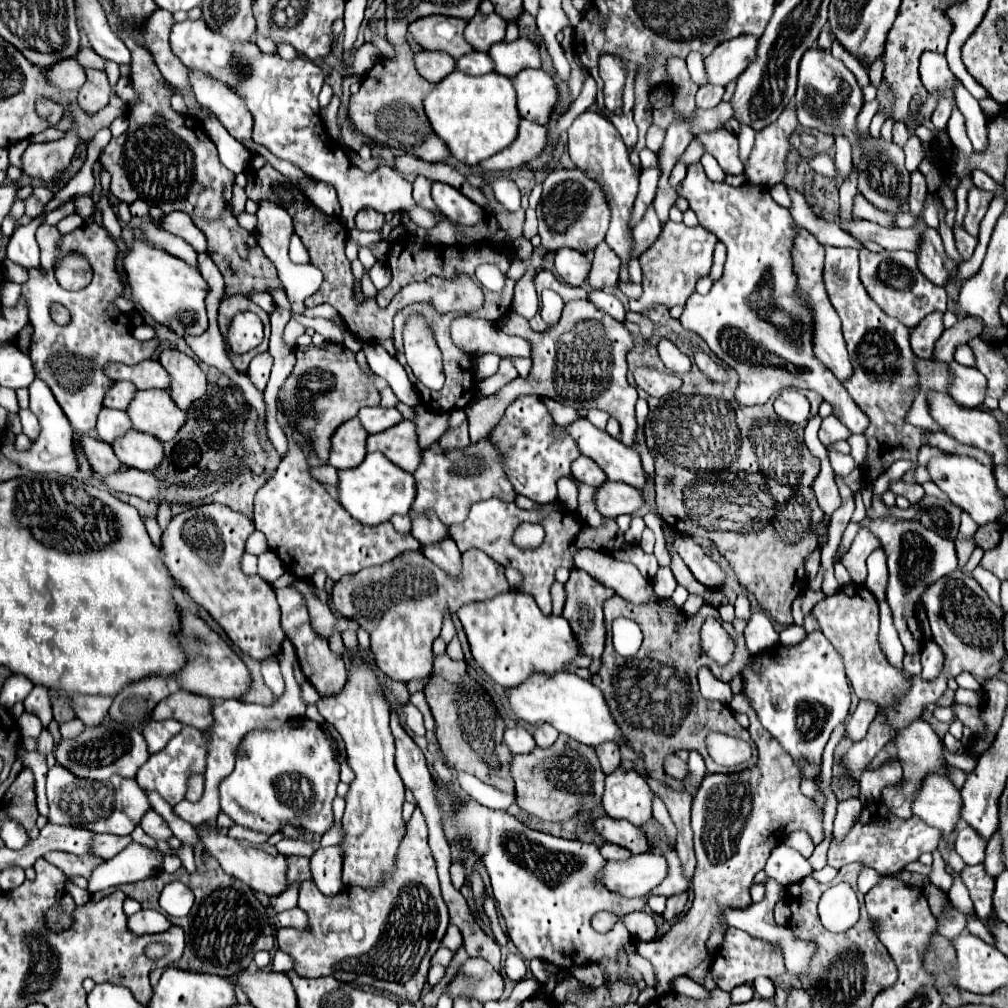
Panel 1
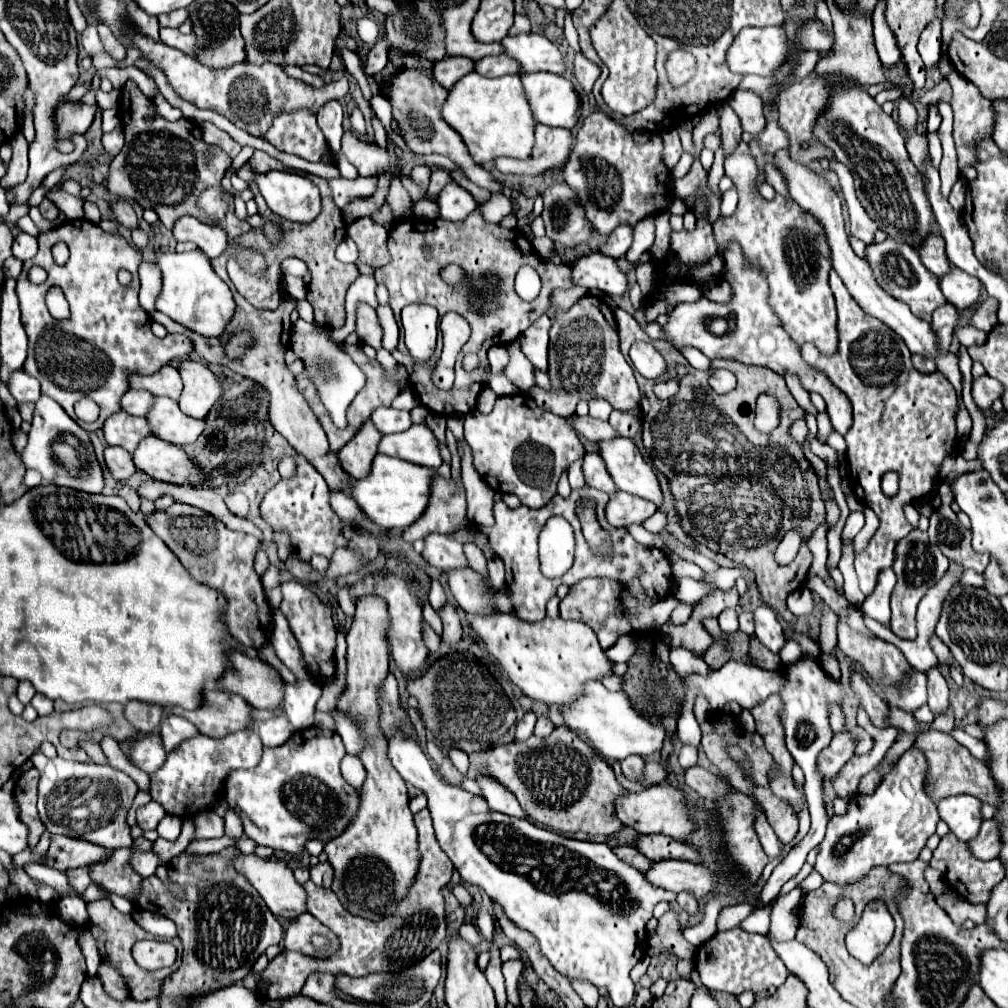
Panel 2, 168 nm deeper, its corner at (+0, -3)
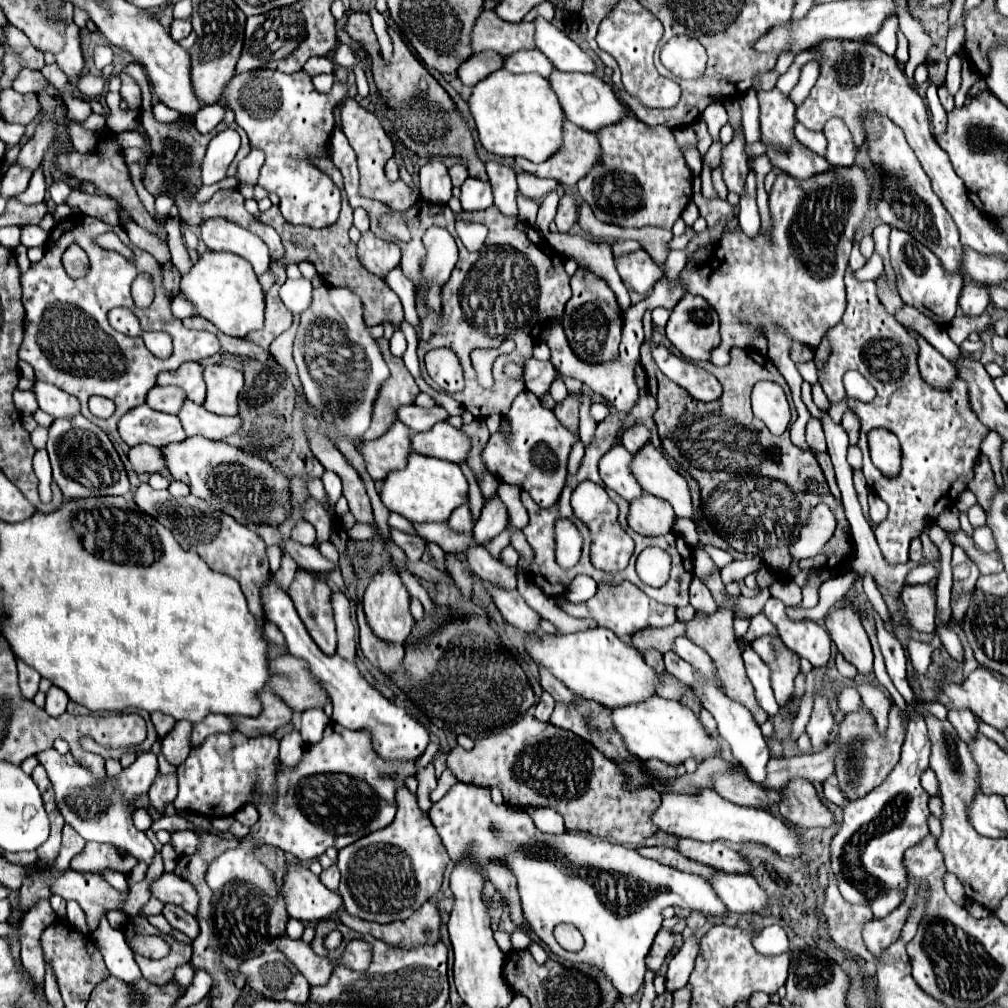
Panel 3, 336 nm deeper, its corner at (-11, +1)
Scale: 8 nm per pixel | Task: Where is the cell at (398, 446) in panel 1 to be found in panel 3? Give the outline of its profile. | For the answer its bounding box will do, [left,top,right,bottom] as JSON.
[413,422,471,464]

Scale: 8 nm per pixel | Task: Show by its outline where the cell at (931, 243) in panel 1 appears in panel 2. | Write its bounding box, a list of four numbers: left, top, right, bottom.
[940,264,982,310]

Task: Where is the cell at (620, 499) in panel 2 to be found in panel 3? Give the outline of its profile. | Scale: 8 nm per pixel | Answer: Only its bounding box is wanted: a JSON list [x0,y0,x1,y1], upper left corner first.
[627,494,675,536]

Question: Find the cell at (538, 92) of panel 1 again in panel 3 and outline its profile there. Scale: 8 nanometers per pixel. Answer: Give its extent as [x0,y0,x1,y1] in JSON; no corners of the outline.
[549,70,629,132]

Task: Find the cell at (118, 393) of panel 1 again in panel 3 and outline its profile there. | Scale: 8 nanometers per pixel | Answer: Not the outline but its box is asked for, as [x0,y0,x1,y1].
[147,386,187,414]

